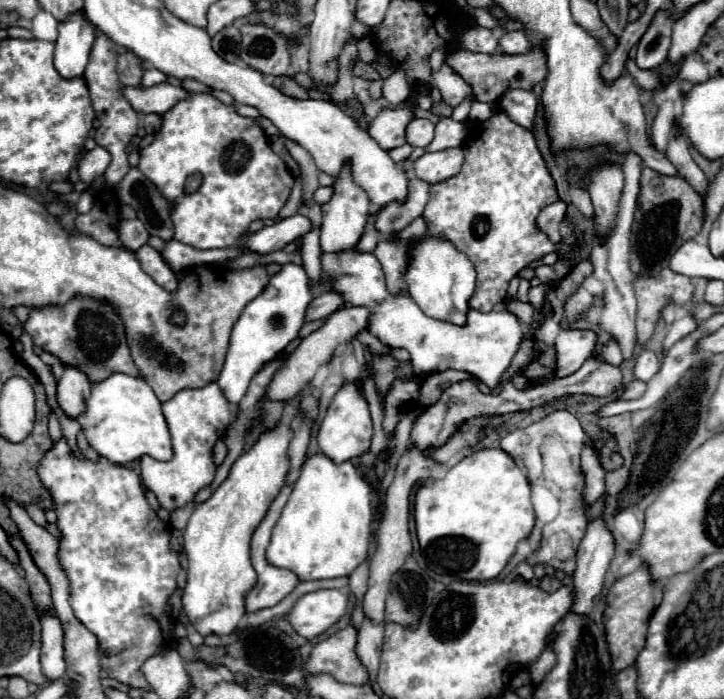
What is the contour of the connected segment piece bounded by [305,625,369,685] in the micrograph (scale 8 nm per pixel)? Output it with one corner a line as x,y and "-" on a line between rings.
347,625
343,631
313,647
305,669
311,673
333,673
333,677
341,683
367,683
369,675
355,655
355,643
357,631
353,625

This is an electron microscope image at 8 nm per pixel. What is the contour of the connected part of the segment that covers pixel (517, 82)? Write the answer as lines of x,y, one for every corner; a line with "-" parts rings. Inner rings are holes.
461,43
455,47
455,51
451,51
445,57
445,63
459,73
465,83
471,85
473,95
477,101
485,101
485,103
495,103
499,99
499,95
507,89
513,87
521,87
521,89
531,89
533,85
541,83
547,75
547,67
545,67
545,55
539,47
529,49
525,55
503,55
503,53
495,53
495,55
485,55
485,53
473,53
467,51

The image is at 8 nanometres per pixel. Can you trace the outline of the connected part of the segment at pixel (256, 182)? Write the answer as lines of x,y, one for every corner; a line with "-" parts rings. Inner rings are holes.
189,93
185,99
177,101
169,111
161,115
161,129
155,133
155,141
141,151
139,169
159,187
165,199
175,203
173,223
175,223
175,239
187,243
195,249
225,249
233,247
243,231
255,219
275,219
279,209
285,205
293,177
287,173
281,157
269,147
263,129
255,119
241,117
235,111
235,105
223,105
209,93
-
193,173
203,175
201,187
187,195
183,185
185,179

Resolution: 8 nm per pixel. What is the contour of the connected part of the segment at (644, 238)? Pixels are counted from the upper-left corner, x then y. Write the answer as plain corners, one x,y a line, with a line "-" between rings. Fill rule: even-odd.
647,167
641,171
639,185
639,207
631,235
631,269
635,275
657,275
667,267
675,249
699,233
703,223
703,199
681,175
659,175

